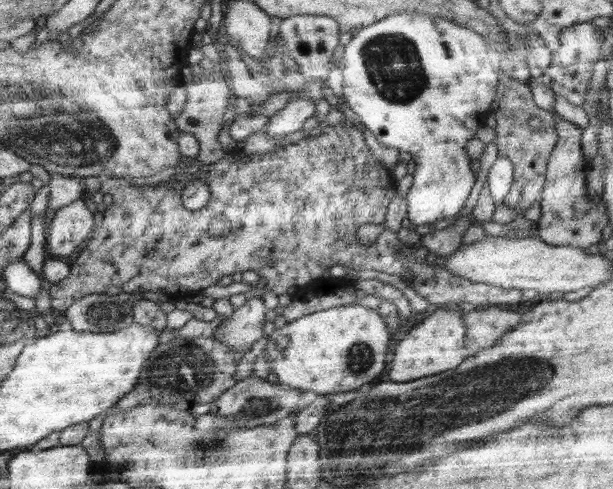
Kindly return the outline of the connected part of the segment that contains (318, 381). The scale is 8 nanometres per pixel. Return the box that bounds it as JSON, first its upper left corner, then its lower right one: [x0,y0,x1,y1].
[265,304,392,395]

